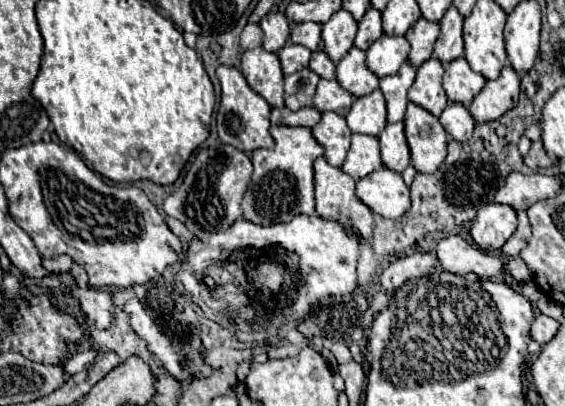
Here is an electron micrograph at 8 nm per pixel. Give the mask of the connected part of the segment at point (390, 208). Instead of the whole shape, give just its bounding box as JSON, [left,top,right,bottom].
[356,168,410,218]

